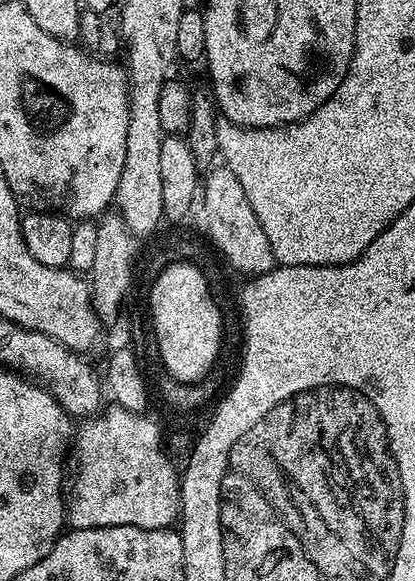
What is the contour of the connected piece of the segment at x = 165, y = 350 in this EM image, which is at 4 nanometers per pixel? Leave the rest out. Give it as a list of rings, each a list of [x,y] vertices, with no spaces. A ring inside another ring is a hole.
[[[180,261],[167,267],[148,295],[160,366],[176,381],[199,382],[219,361],[218,349],[224,346],[222,314],[212,291],[197,265]]]

